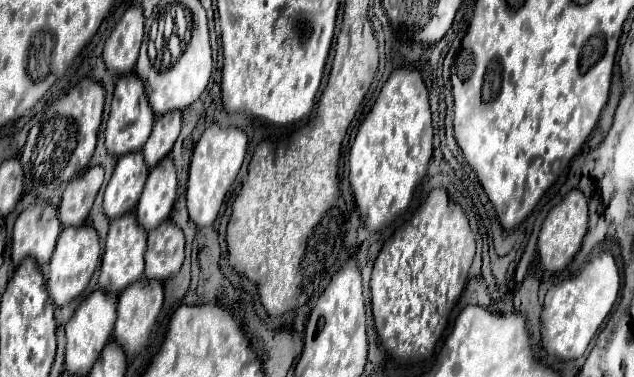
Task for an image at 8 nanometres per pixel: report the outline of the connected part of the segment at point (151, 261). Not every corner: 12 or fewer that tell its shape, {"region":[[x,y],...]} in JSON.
{"region":[[166,220],[148,232],[150,280],[176,276],[184,262],[184,234]]}

